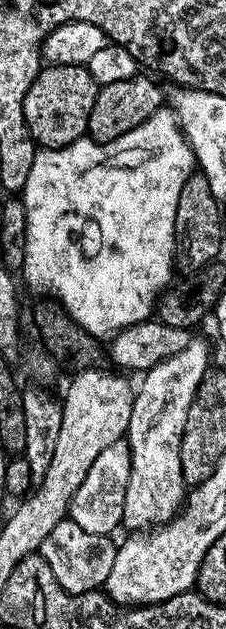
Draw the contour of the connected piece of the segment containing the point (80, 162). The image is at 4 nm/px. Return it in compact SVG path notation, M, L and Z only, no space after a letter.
M169 107L156 111L140 127L120 135L120 139L99 143L89 139L73 141L62 149L39 148L32 159L32 171L28 171L28 183L22 189L20 199L28 211L28 251L24 255L24 267L20 270L21 276L26 276L26 281L34 289L43 289L42 293L57 300L68 315L80 327L99 339L109 338L119 333L121 329L132 327L136 323L147 320L155 308L160 294L167 288L166 257L167 261L173 258L176 238L174 235L174 220L176 219L176 203L180 203L180 191L184 183L195 172L196 162L190 144L186 142L186 135L178 124L178 114Z

